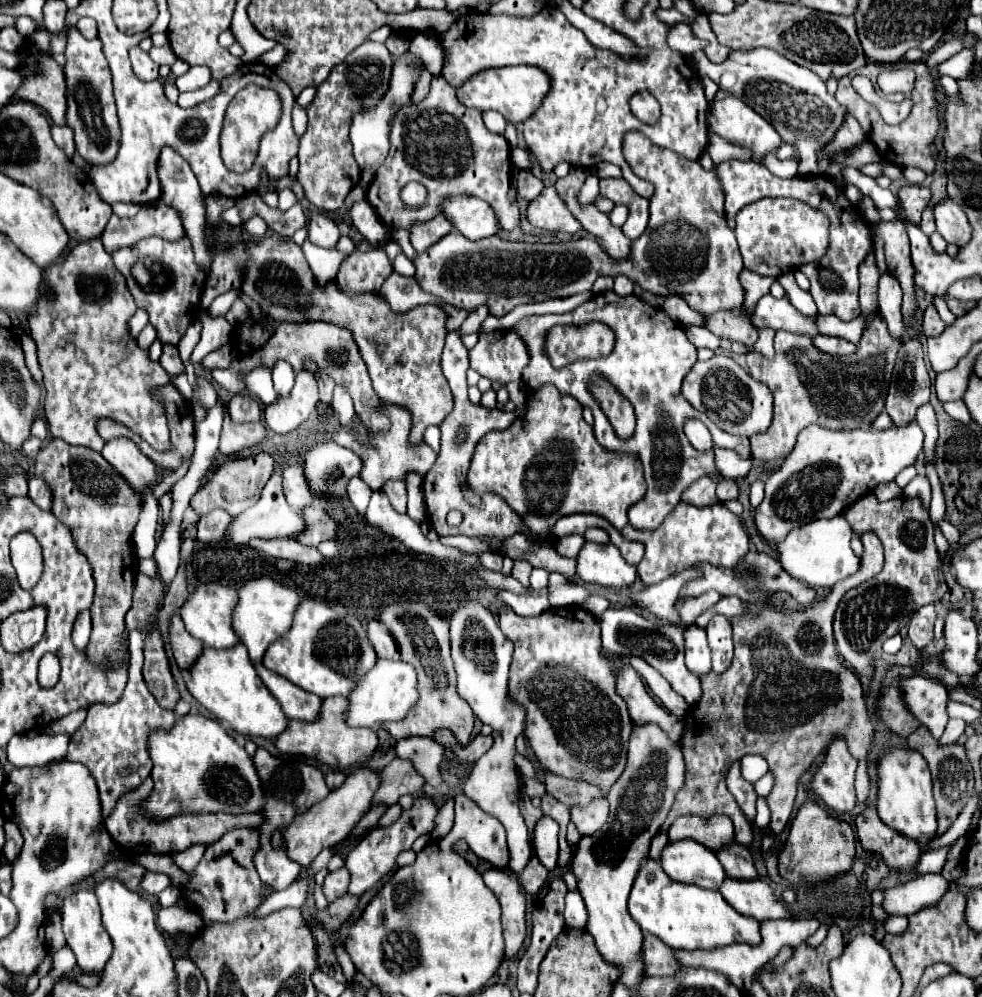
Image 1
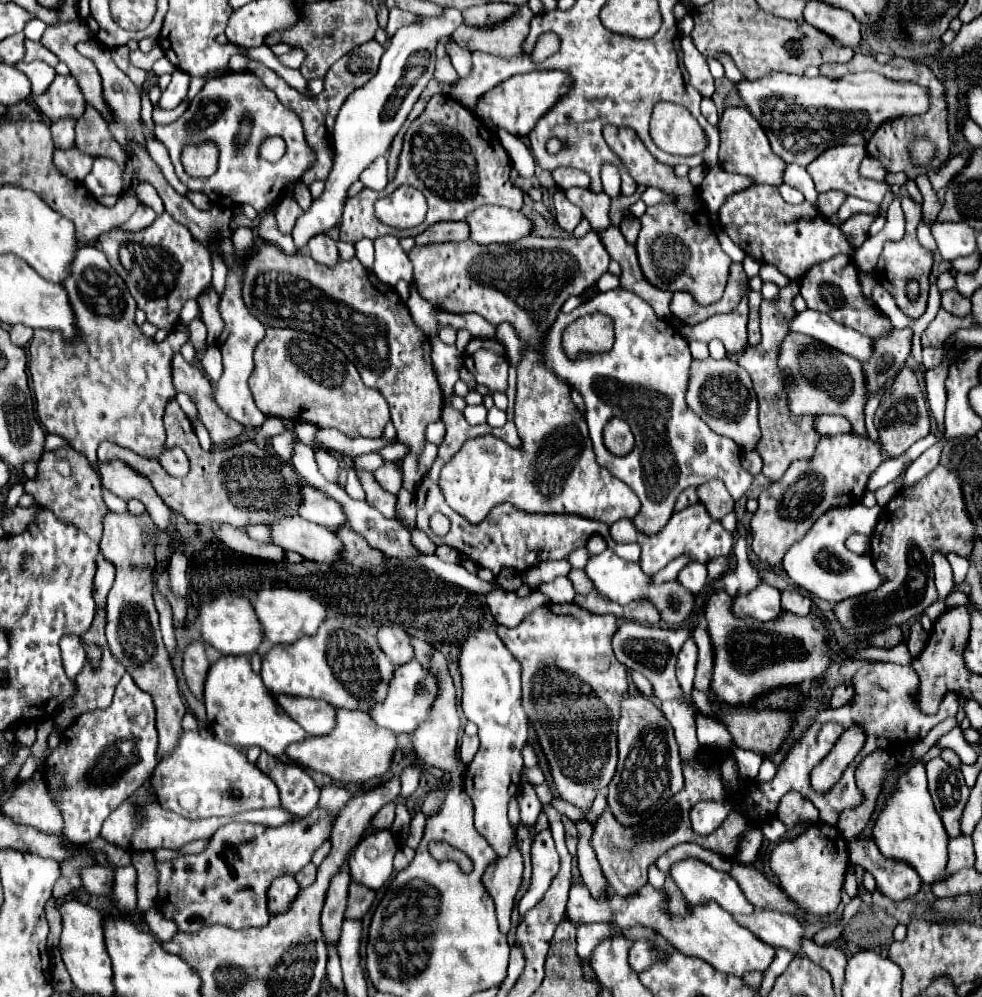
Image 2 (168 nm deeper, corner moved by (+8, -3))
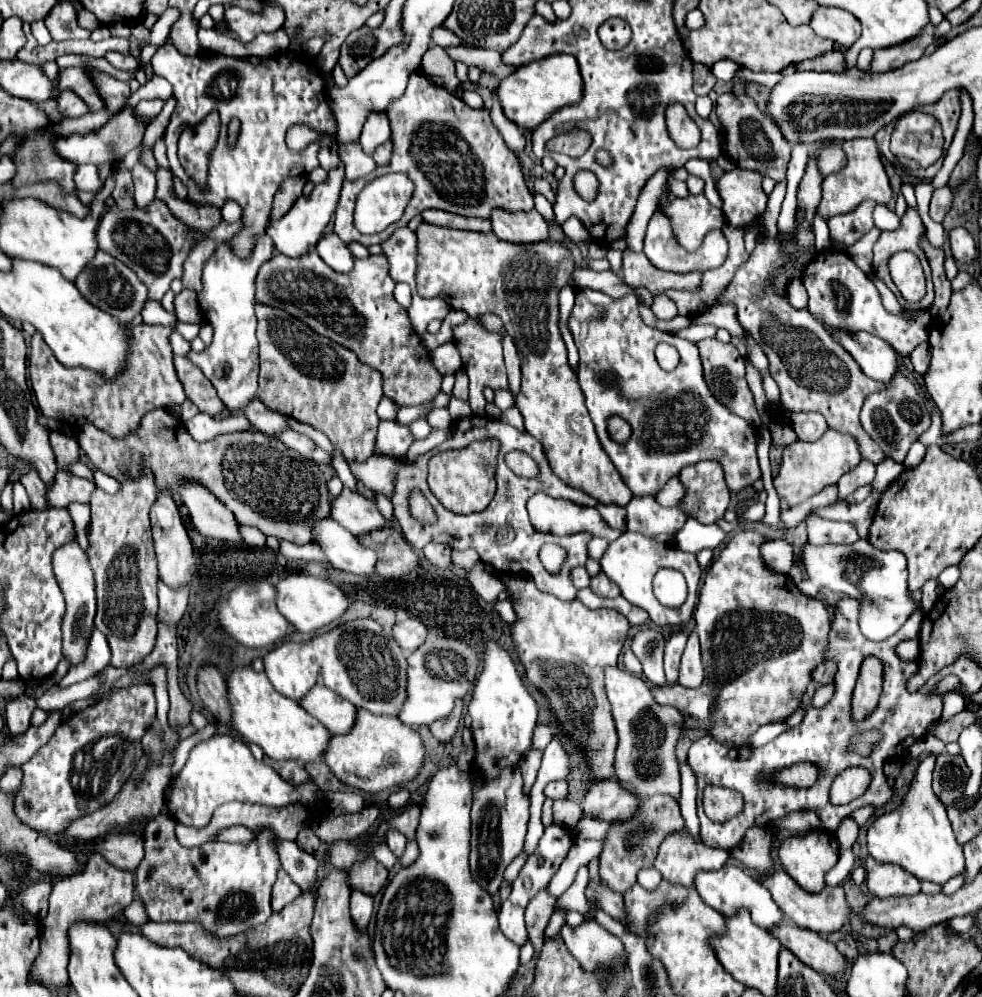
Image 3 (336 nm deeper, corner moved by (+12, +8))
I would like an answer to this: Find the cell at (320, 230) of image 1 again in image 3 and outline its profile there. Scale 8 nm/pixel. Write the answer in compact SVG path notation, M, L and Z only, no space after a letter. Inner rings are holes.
M324 234L320 238L320 242L316 244L316 252L320 254L320 258L336 272L350 272L352 270L352 262L354 256L350 254L350 250L346 248L346 244L334 234Z

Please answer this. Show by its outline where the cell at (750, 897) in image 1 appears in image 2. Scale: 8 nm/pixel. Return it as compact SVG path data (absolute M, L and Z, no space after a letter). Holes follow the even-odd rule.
M762 909L752 915L734 915L734 917L742 927L750 929L764 943L772 947L784 947L794 955L802 955L804 927L798 923L798 919L772 909Z

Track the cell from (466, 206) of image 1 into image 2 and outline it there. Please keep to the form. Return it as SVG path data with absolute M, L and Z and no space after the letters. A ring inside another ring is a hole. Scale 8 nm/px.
M484 205L468 215L466 223L472 229L470 239L482 245L490 243L514 243L532 235L534 223L522 213L506 207Z

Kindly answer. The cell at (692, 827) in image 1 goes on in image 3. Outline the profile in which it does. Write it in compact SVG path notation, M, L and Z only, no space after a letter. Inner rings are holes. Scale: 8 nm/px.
M674 832L660 844L654 866L662 876L674 884L692 886L698 870L720 868L730 860L730 852L722 848L710 848L688 832Z

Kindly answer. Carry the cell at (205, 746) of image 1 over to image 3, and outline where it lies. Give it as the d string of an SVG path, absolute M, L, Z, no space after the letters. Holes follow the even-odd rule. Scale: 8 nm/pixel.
M216 734L210 740L198 742L192 748L188 762L172 778L164 804L166 812L174 820L188 826L206 826L206 822L210 822L214 808L234 800L266 806L304 804L312 812L318 812L318 786L314 784L304 784L298 788L290 786L268 764L254 758L246 742L230 734Z

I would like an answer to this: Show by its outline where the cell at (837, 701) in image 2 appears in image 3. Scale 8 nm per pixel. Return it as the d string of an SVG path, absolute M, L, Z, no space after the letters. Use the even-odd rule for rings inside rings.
M826 684L826 686L820 686L818 690L816 690L816 694L814 694L814 698L812 698L812 706L816 706L816 708L820 708L820 706L824 706L830 698L834 696L834 684Z

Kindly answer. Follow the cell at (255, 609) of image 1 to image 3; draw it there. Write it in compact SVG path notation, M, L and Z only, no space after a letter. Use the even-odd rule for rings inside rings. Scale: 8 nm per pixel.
M291 574L276 584L276 608L298 632L316 632L318 628L328 626L332 620L344 614L348 604L350 598L336 584L322 578Z

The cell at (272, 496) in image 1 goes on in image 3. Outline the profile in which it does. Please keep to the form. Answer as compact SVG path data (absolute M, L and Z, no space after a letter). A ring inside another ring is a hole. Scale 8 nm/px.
M322 518L312 524L312 536L322 552L326 554L326 562L334 568L352 572L352 574L374 574L376 552L362 546L354 534L346 532L332 518Z

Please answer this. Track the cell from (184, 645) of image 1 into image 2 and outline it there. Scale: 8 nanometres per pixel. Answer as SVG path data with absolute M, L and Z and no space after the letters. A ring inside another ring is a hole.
M192 643L184 653L184 677L198 701L202 701L202 689L204 689L208 669L210 669L210 661L206 657L204 645Z

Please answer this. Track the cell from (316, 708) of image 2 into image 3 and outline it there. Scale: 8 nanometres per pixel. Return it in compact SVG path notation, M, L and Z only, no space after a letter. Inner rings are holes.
M322 684L314 686L304 696L300 700L300 706L318 722L322 722L332 734L344 734L350 730L350 726L354 726L356 706L346 702L344 698L338 698L338 694Z

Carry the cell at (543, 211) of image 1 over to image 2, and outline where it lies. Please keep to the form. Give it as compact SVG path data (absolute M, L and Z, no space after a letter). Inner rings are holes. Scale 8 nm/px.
M558 191L558 193L554 195L554 203L556 203L556 213L558 213L558 225L560 225L566 233L572 233L574 227L576 227L576 225L580 223L580 219L582 219L582 211L580 211L576 205L572 205L562 191Z

